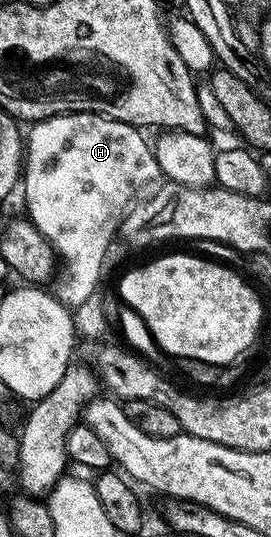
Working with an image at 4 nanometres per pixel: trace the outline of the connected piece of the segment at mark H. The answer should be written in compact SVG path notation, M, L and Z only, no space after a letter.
M66 112L63 116L51 116L45 120L35 121L29 128L32 129L29 132L27 129L26 132L26 159L22 164L22 188L24 184L24 204L28 207L27 219L32 221L35 228L47 238L50 246L56 251L57 257L62 263L62 276L64 272L64 288L66 291L74 291L76 284L89 284L87 286L89 289L99 289L101 287L99 285L100 279L102 279L102 258L105 257L106 248L110 246L113 240L117 239L121 217L123 217L129 205L137 199L137 197L135 198L136 191L139 188L146 187L155 176L161 175L153 145L149 141L148 144L144 141L145 133L141 129L126 122L111 120L110 117L102 116L98 112Z

